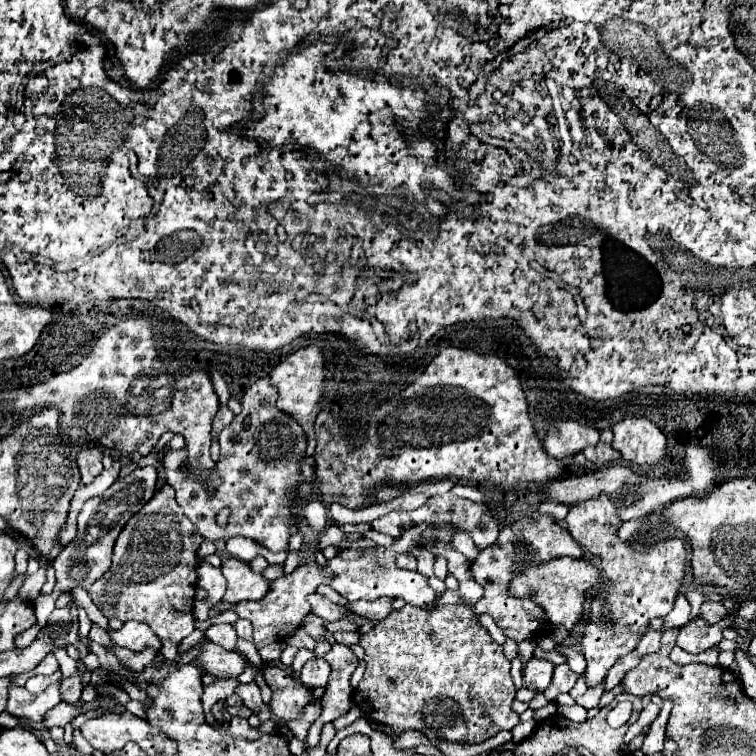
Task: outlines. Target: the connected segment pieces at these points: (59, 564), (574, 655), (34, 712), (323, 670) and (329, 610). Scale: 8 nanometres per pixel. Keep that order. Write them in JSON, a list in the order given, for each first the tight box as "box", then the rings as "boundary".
[{"box":[52,466,156,590],"boundary":[[[144,466],[136,468],[130,476],[126,476],[120,482],[114,482],[102,496],[90,498],[82,512],[78,514],[78,534],[76,538],[62,548],[62,552],[56,556],[52,562],[56,570],[56,590],[72,590],[74,586],[82,586],[88,590],[94,580],[98,580],[108,568],[110,568],[110,558],[112,558],[112,546],[126,526],[126,522],[154,496],[154,486],[156,486],[156,468],[154,466]]]},{"box":[556,645,586,674],"boundary":[[[558,645],[556,649],[562,651],[567,657],[567,664],[569,664],[570,669],[577,673],[582,674],[586,670],[586,660],[581,653],[576,652],[571,647],[566,647],[563,645]]]},{"box":[8,682,61,722],"boundary":[[[10,682],[10,698],[8,698],[8,712],[16,718],[28,718],[32,722],[42,722],[46,710],[59,704],[61,700],[59,684],[50,685],[44,692],[37,696],[28,694],[18,684]]]},{"box":[300,658,330,688],"boundary":[[[322,658],[308,660],[300,672],[300,682],[308,688],[326,688],[330,678],[330,664]]]},{"box":[308,592,348,622],"boundary":[[[318,592],[312,594],[312,596],[308,596],[308,602],[310,602],[310,606],[312,606],[312,612],[314,612],[316,616],[324,618],[326,622],[340,620],[340,618],[344,618],[344,614],[348,612],[346,606],[334,604],[334,602],[330,602],[326,596],[322,596],[322,594],[318,594]]]}]

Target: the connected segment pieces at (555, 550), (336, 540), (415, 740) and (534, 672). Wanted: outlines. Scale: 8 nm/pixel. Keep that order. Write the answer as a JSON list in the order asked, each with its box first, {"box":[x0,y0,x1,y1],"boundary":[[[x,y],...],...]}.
[{"box":[472,516,582,642],"boundary":[[[538,516],[538,518],[522,518],[512,524],[506,524],[500,530],[498,540],[490,546],[484,548],[478,558],[472,564],[472,576],[480,586],[484,588],[484,596],[474,604],[476,614],[490,614],[498,628],[508,638],[514,638],[516,642],[522,642],[524,638],[530,638],[538,634],[546,626],[546,614],[542,608],[538,608],[530,600],[518,600],[506,594],[506,584],[512,580],[514,572],[520,572],[526,568],[526,564],[538,564],[546,562],[552,556],[570,556],[570,558],[582,558],[582,548],[578,542],[570,536],[570,532],[556,522],[552,516]]]},{"box":[320,520,350,548],"boundary":[[[330,520],[328,528],[320,534],[320,544],[322,544],[322,548],[326,548],[326,546],[348,548],[348,546],[350,546],[350,540],[346,538],[346,532],[344,532],[336,522]]]},{"box":[392,732,428,748],"boundary":[[[402,732],[402,736],[392,736],[394,748],[414,748],[418,744],[428,744],[424,736],[418,736],[418,732]]]},{"box":[524,658,554,690],"boundary":[[[530,658],[526,668],[524,668],[524,686],[530,690],[546,690],[550,680],[552,680],[552,670],[554,664],[542,658]]]}]

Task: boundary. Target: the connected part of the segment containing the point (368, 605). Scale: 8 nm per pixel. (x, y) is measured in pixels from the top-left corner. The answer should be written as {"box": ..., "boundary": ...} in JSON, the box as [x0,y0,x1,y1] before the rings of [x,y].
{"box":[350,598,394,620],"boundary":[[[376,598],[376,600],[356,600],[356,602],[350,602],[350,610],[368,618],[368,620],[382,620],[386,618],[394,608],[392,608],[392,598]]]}

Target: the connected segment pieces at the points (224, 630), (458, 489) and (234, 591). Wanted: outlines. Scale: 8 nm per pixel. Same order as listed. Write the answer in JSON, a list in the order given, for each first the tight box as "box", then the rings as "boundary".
[{"box":[206,624,236,648],"boundary":[[[210,624],[206,638],[220,644],[222,648],[236,648],[236,630],[232,624]]]},{"box":[452,484,486,502],"boundary":[[[456,484],[452,488],[452,494],[462,496],[462,498],[470,498],[474,502],[486,502],[486,496],[478,488],[474,488],[474,486],[460,486],[460,484]]]},{"box":[222,558,270,604],"boundary":[[[228,558],[222,562],[222,572],[228,580],[228,590],[222,601],[229,604],[242,600],[262,600],[270,592],[270,580],[256,574],[248,562]]]}]

